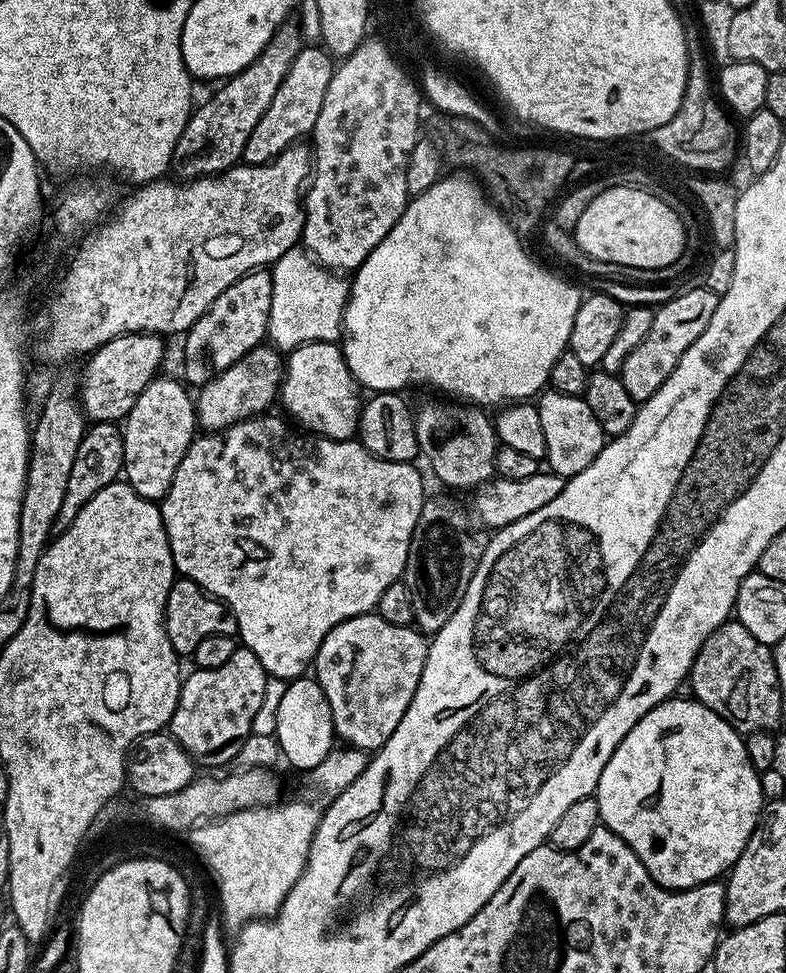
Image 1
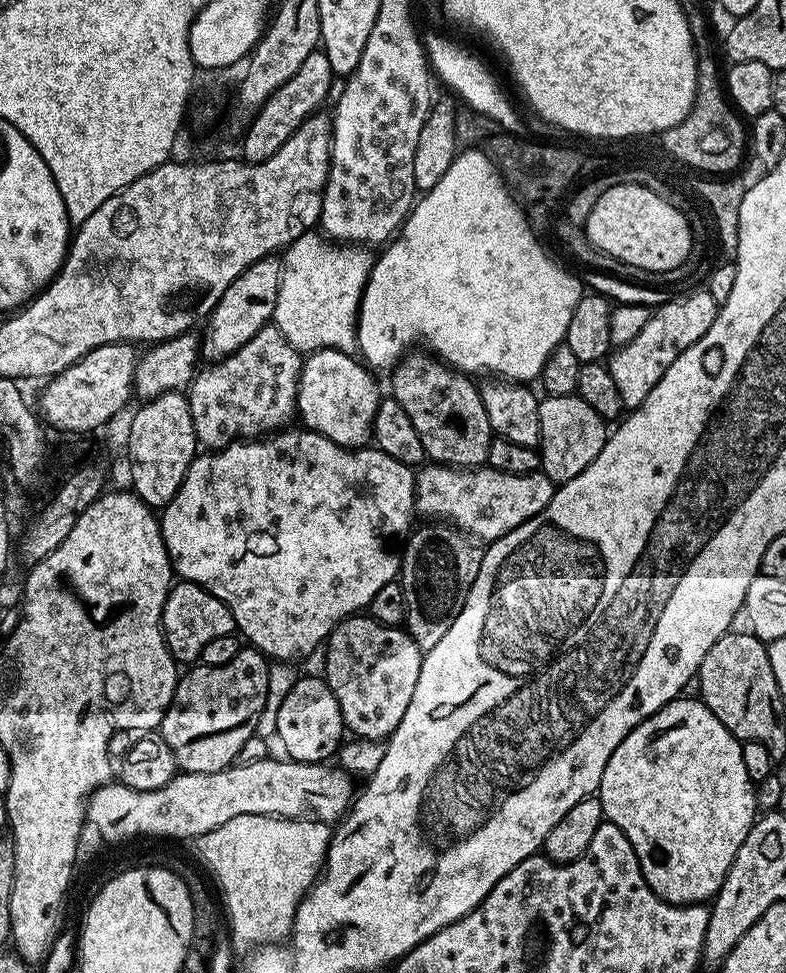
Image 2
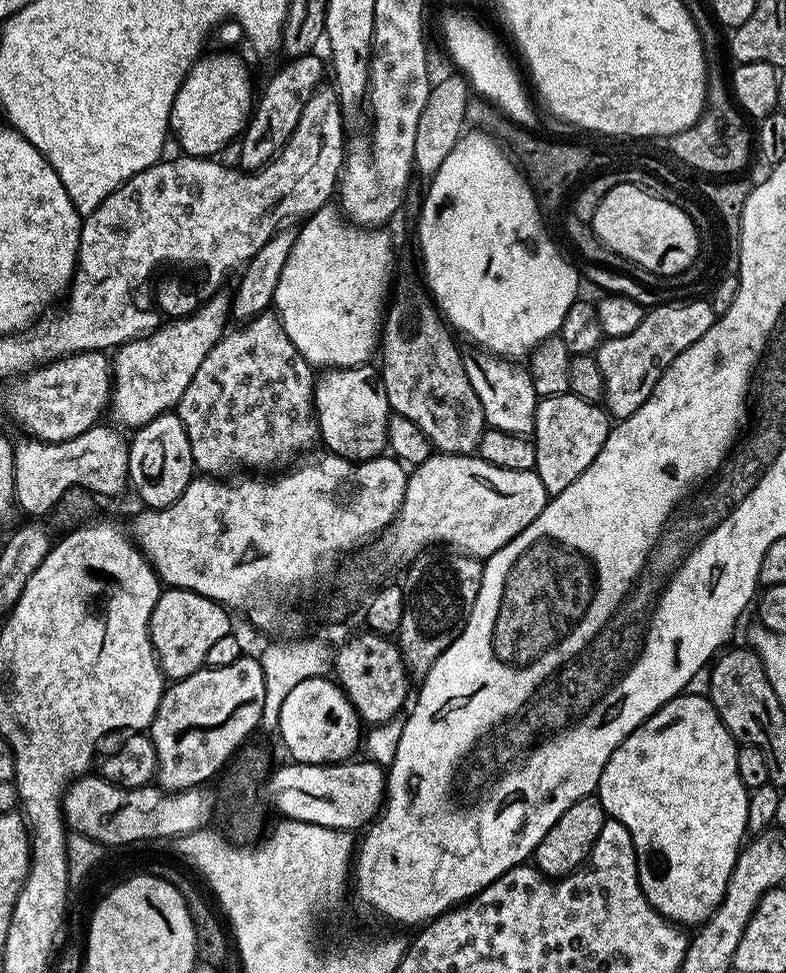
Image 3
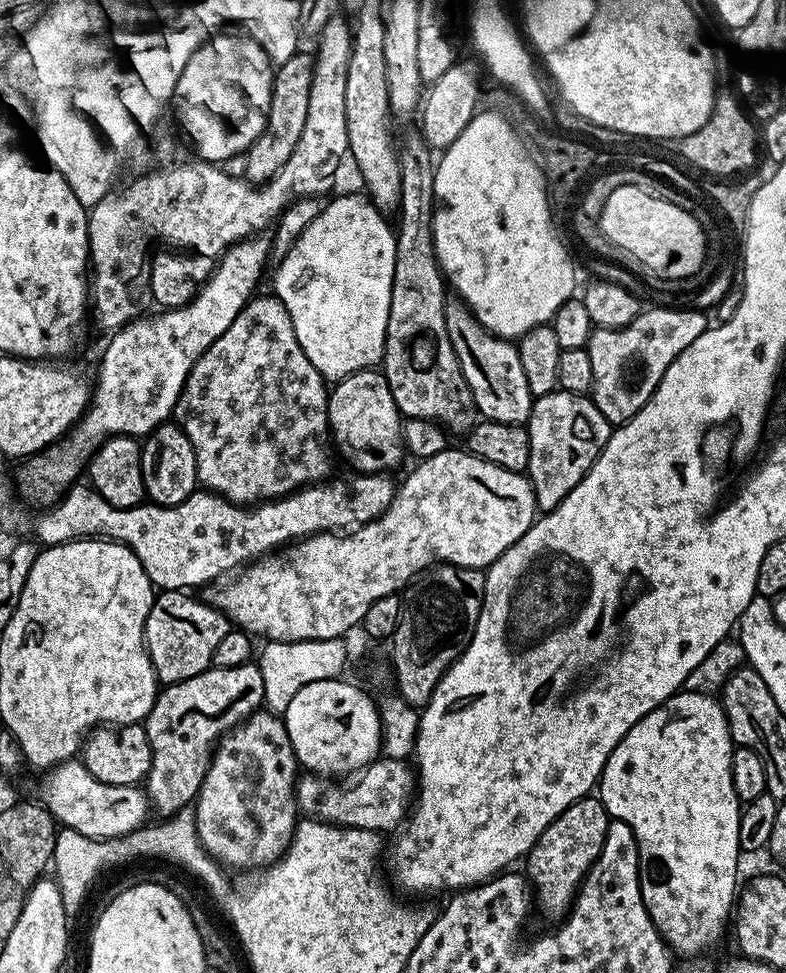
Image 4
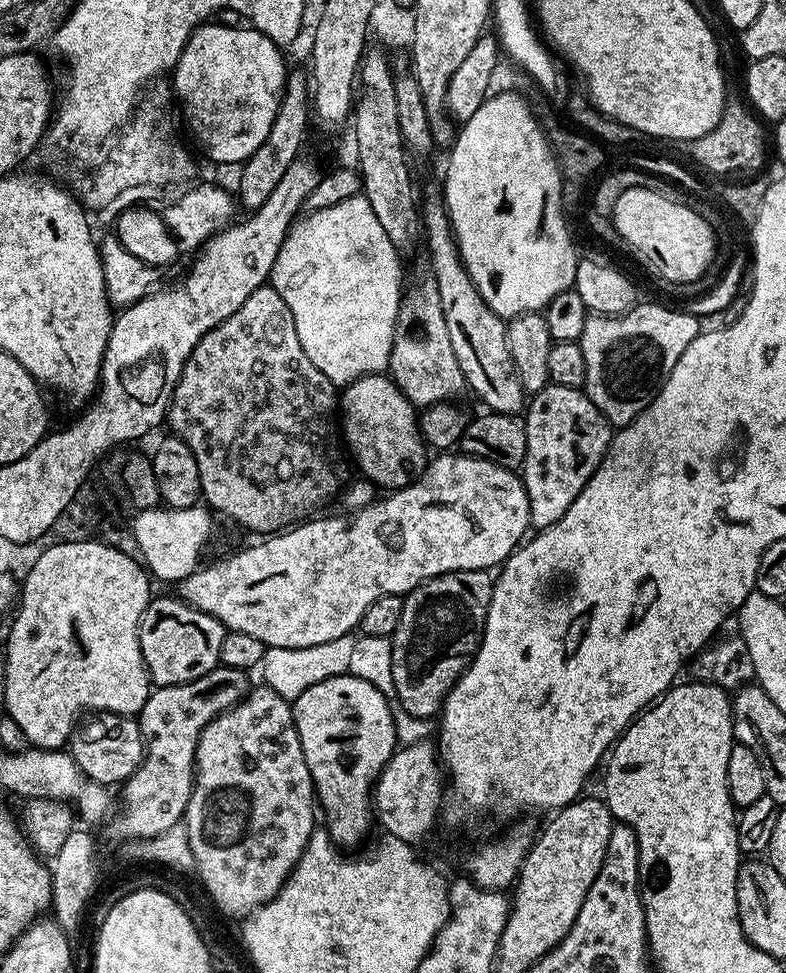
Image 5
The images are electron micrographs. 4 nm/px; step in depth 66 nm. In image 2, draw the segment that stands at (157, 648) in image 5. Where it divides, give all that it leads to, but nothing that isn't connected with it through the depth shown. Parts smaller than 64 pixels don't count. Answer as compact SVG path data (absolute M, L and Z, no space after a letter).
M189 580L173 583L172 589L168 591L160 628L164 631L164 641L170 654L181 665L199 661L202 650L206 650L207 644L214 642L214 638L230 636L237 631L231 610L218 598L214 598L214 594Z

